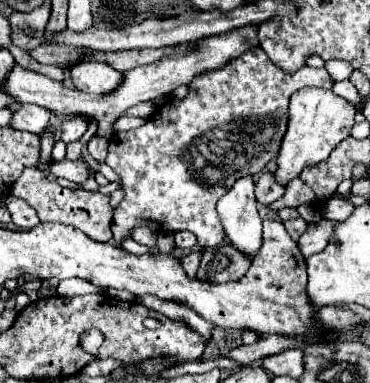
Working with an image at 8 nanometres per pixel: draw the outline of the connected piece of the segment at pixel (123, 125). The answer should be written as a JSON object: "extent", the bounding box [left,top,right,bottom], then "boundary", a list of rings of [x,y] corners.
{"extent":[114,116,148,132],"boundary":[[[124,116],[124,118],[118,118],[114,122],[114,130],[116,132],[124,132],[124,130],[130,130],[130,128],[138,128],[142,126],[142,122],[146,122],[148,118],[130,118],[130,116]]]}

